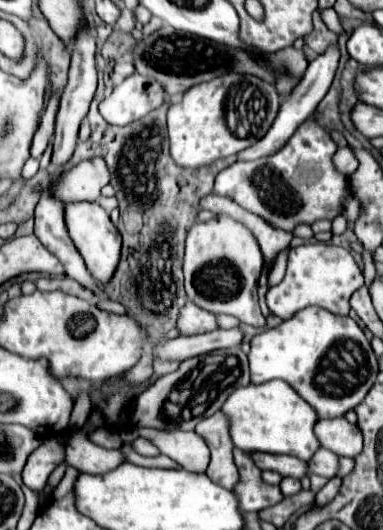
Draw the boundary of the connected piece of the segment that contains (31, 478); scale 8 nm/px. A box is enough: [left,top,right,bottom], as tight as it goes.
[23,438,65,490]

